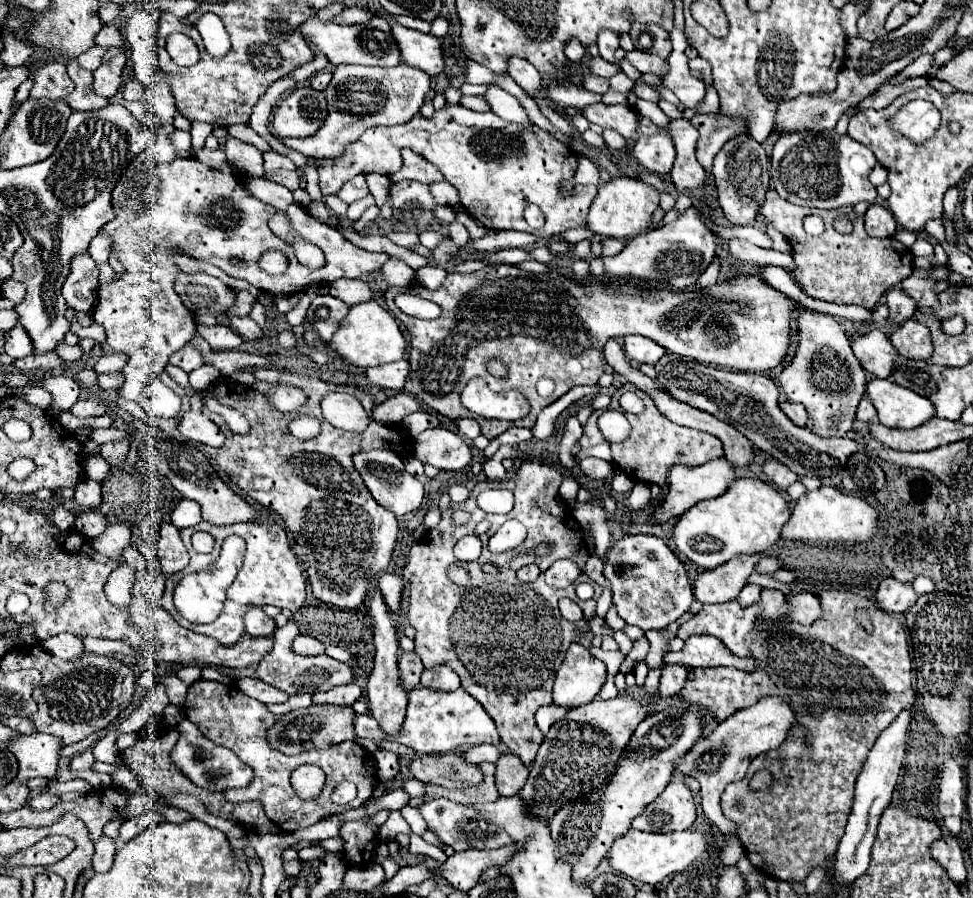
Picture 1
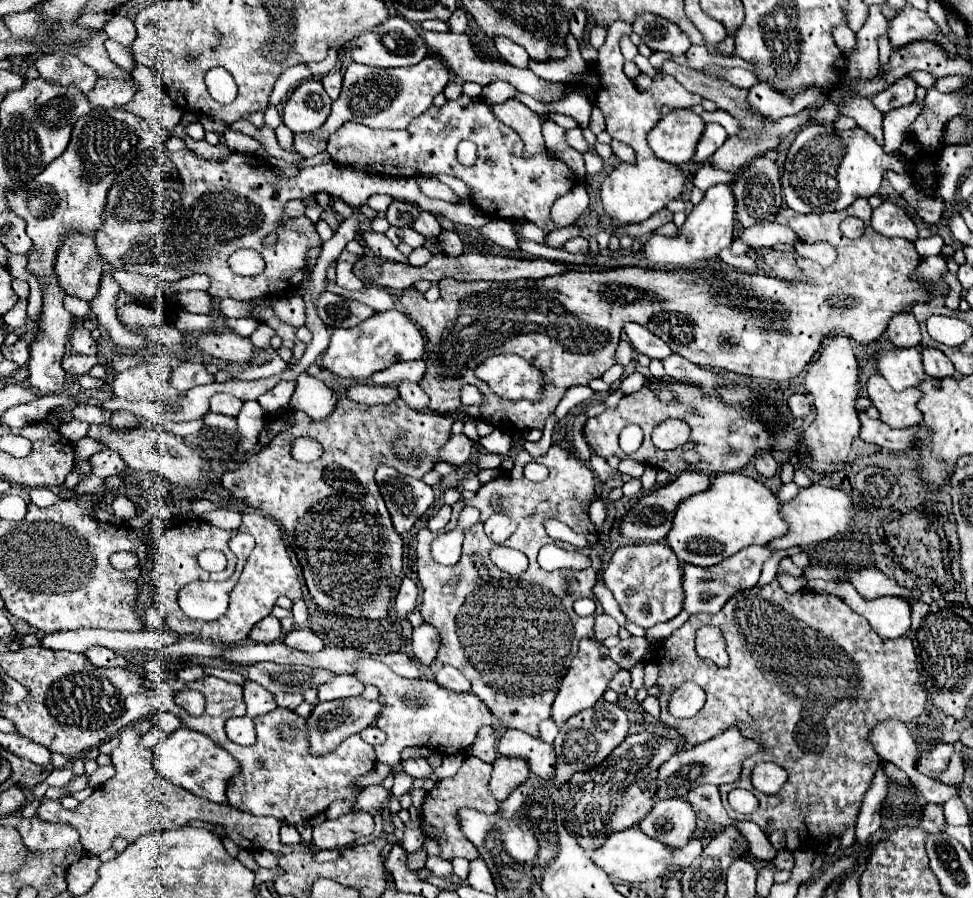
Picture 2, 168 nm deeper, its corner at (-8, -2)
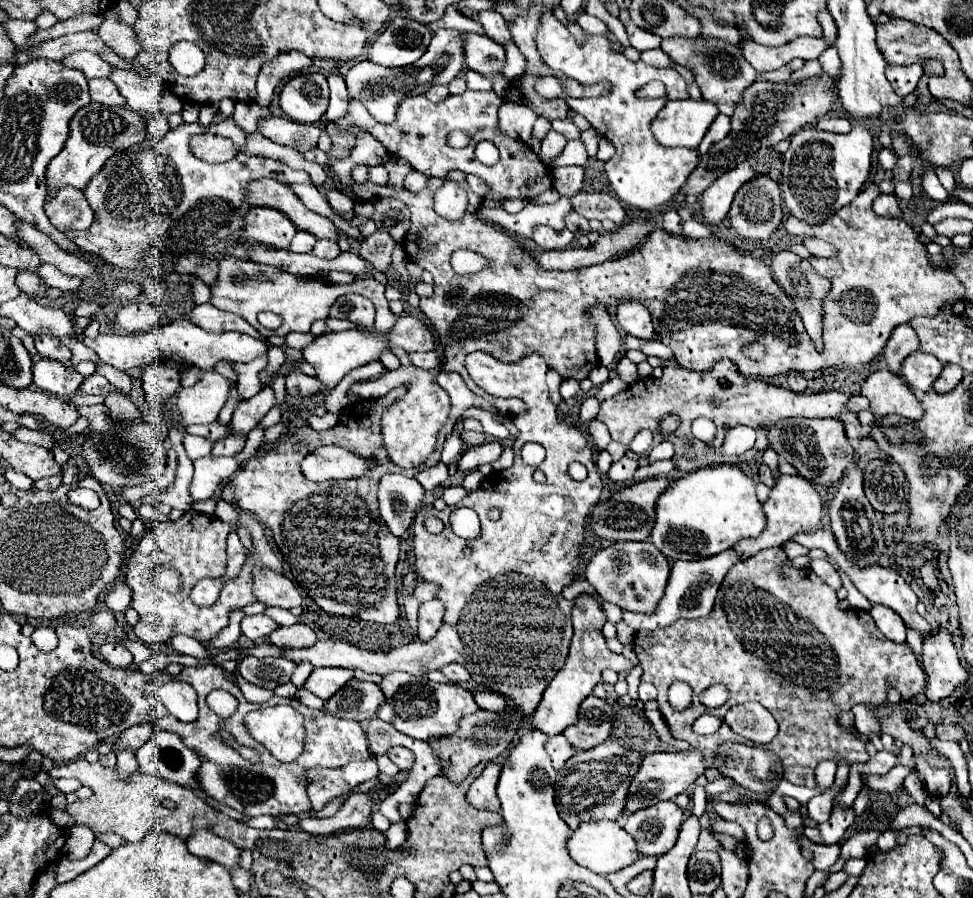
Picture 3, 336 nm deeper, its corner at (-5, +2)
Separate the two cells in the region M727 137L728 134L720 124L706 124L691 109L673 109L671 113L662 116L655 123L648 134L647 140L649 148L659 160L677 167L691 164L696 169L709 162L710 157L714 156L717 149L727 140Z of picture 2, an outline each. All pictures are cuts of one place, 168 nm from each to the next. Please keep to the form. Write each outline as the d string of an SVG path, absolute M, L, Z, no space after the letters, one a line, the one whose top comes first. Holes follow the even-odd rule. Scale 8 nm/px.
M673 109L662 116L649 132L649 148L659 160L684 167L692 163L704 126L704 120L691 109Z
M710 123L704 126L701 137L699 137L696 145L695 155L692 156L691 166L693 168L701 167L706 162L709 162L710 157L713 157L717 149L727 140L728 134L723 126L717 123Z

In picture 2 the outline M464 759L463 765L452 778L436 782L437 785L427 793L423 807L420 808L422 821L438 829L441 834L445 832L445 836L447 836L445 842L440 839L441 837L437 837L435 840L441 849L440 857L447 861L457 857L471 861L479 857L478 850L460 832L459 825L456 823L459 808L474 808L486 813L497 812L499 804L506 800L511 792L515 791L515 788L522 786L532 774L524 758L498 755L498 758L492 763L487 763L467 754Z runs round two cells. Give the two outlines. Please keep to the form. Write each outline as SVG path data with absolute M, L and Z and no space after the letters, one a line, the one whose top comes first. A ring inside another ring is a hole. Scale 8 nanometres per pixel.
M467 754L464 759L463 765L452 778L449 777L436 782L437 785L427 793L423 807L420 808L422 821L438 829L441 834L445 832L445 836L447 836L445 842L440 839L441 837L437 837L435 840L441 849L440 857L447 861L454 860L457 857L471 861L479 857L478 850L460 832L459 825L456 823L456 814L459 808L467 807L486 813L494 813L497 812L500 804L492 796L490 790L490 780L493 772L492 763L483 762L483 760L472 757L470 754Z
M498 755L492 766L490 790L499 803L506 800L515 788L522 786L532 774L524 758Z

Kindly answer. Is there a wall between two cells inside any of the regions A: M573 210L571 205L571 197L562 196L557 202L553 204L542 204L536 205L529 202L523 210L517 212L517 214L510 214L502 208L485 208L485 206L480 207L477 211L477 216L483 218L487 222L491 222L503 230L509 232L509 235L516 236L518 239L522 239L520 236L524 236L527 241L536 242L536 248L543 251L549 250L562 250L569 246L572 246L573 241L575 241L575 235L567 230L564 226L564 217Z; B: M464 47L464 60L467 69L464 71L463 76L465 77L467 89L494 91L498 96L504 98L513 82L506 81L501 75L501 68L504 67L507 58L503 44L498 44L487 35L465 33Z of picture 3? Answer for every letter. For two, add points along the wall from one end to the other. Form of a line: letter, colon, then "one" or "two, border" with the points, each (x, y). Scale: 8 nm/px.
A: two, border (564, 226), (561, 230), (557, 230), (551, 226), (539, 224), (531, 232), (530, 240)
B: two, border (467, 69), (474, 69), (487, 75), (492, 81), (493, 90)

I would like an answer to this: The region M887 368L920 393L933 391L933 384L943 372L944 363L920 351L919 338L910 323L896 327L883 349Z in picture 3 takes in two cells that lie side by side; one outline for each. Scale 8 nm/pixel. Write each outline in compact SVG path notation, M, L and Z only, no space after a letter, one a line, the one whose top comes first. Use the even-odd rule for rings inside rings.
M910 323L896 327L883 349L883 357L887 368L902 378L903 362L919 349L919 338Z
M917 350L903 362L902 379L920 393L933 391L933 384L943 372L944 363L927 353Z

